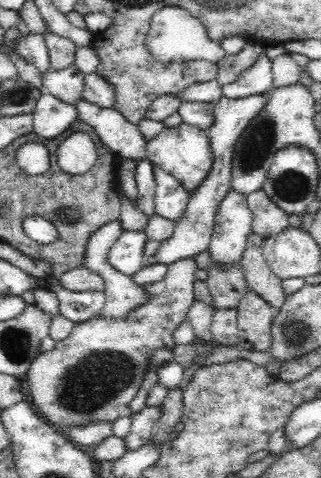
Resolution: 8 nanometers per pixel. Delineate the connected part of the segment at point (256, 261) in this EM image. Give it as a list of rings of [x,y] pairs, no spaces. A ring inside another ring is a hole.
[[[254,232],[249,234],[246,247],[241,253],[240,264],[244,270],[244,277],[250,292],[270,304],[278,312],[287,300],[287,293],[281,280],[269,268],[263,256],[264,238]]]

